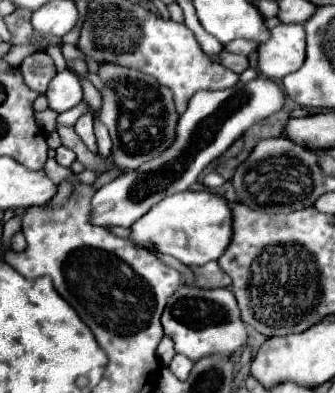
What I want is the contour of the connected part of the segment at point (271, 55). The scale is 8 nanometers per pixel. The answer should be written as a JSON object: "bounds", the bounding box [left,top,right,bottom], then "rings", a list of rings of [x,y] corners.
{"bounds":[257,24,305,80],"rings":[[[301,24],[271,28],[269,40],[259,44],[257,70],[261,76],[279,80],[301,68],[305,60],[305,30]]]}

